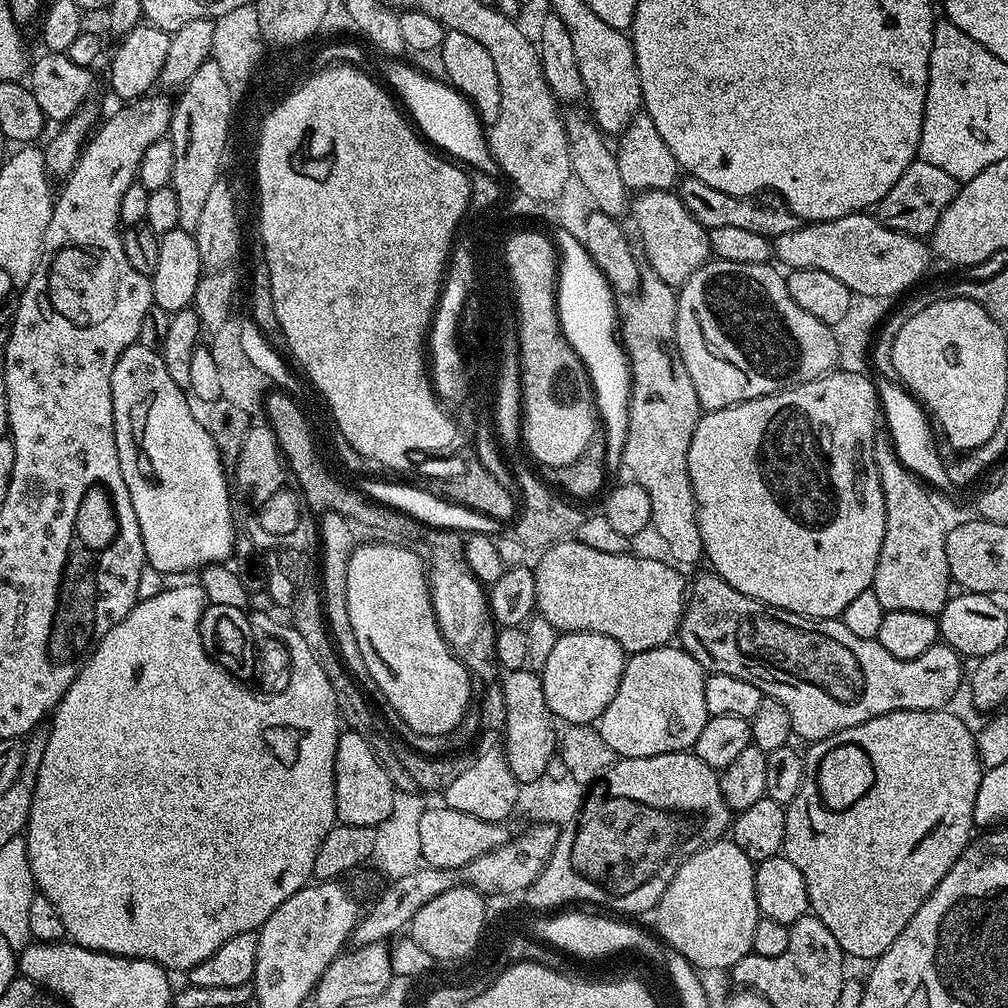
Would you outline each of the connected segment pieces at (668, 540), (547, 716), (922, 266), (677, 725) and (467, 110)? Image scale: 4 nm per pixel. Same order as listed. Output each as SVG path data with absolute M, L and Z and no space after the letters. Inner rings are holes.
M645 271L640 286L623 305L618 336L624 355L628 357L630 395L628 397L628 429L623 467L635 483L650 494L651 527L656 528L662 543L668 547L677 565L696 564L705 559L702 534L698 530L696 499L688 473L690 438L702 415L694 382L686 374L676 345L677 289L662 278Z
M527 666L513 672L504 672L502 687L504 689L504 723L502 725L502 733L504 732L504 745L502 745L504 758L507 760L510 770L519 784L534 782L535 779L540 779L544 776L550 756L557 753L558 750L558 732L555 732L558 724L553 717L550 706L546 706L544 682L541 673L532 672Z
M867 211L852 212L848 216L833 220L801 223L800 227L790 230L790 234L775 237L774 256L777 261L781 260L779 263L785 269L813 268L814 270L826 270L826 274L838 278L838 282L842 282L842 286L849 288L852 293L886 295L891 298L898 297L899 292L904 292L911 284L918 283L923 278L928 263L934 260L929 245L923 239L907 236L898 230L890 230L886 226L882 226L882 222Z
M679 646L631 653L624 661L618 694L610 698L610 706L606 706L598 721L606 746L610 746L617 757L629 760L689 751L709 717L705 675L703 666Z
M383 57L381 61L380 70L386 76L384 80L387 87L396 90L395 95L402 104L404 102L403 107L411 121L431 145L467 167L477 168L495 177L501 173L497 160L489 149L484 125L473 110L472 104L460 92L445 81L440 82L422 74L404 63L406 61L403 59Z

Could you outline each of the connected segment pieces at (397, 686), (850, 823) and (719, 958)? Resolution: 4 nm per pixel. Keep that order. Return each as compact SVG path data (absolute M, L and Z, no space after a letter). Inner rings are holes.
M361 543L352 551L350 566L346 574L346 606L350 610L350 626L354 630L354 638L358 638L358 650L362 650L362 662L366 662L371 677L374 678L378 689L382 690L383 700L390 702L390 706L394 706L398 718L402 718L402 722L406 722L408 731L417 732L423 736L447 736L455 732L467 713L469 701L472 700L471 690L474 684L460 659L448 649L448 643L445 642L444 636L440 632L440 627L436 625L436 615L432 609L432 594L428 590L426 565L420 559L420 556L397 544Z
M898 710L890 714L882 714L862 722L858 726L850 726L846 730L838 730L838 734L830 734L830 738L809 743L808 752L803 753L804 777L798 794L784 809L786 820L786 832L784 834L784 846L782 855L794 866L802 878L806 878L806 894L808 895L808 907L811 915L816 916L834 934L834 942L844 951L845 957L856 960L875 961L877 956L886 951L906 930L906 922L918 914L922 902L930 898L930 894L946 878L946 874L960 855L968 847L974 836L974 825L972 815L974 814L974 798L978 798L978 786L982 775L980 755L976 749L976 737L973 729L968 729L968 724L960 716L948 712L952 710L937 710L934 712L923 712L922 710Z
M731 838L707 844L680 863L670 886L656 904L655 935L671 951L686 958L697 970L730 970L752 952L754 926L760 921L760 907L754 890L756 864Z

